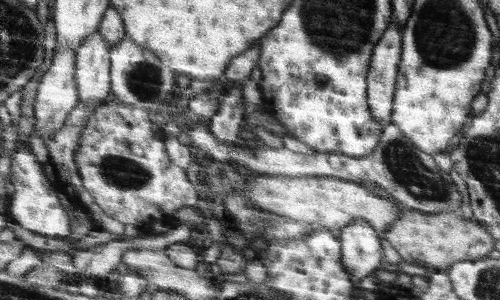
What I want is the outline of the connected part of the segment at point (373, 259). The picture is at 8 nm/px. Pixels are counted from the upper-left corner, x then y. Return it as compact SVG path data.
M355 219L341 229L341 261L345 270L358 280L373 273L383 261L381 236L367 219Z

